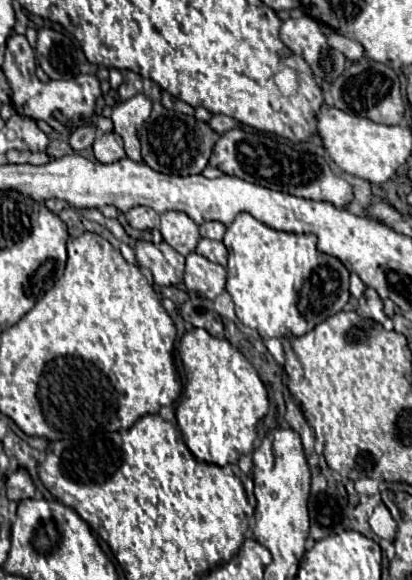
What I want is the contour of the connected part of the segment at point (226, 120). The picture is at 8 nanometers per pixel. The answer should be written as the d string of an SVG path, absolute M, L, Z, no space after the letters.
M212 115L212 117L208 119L208 125L210 125L218 135L222 135L222 133L230 131L232 127L236 127L236 121L230 119L230 117L226 117L226 115Z

